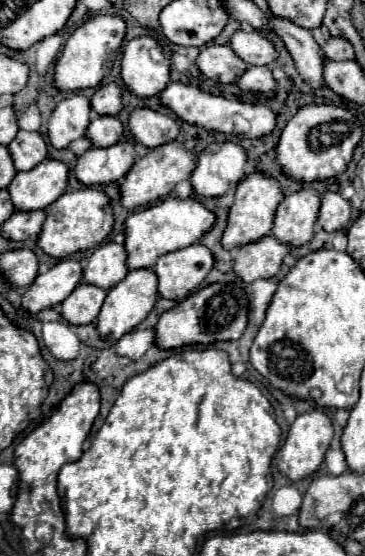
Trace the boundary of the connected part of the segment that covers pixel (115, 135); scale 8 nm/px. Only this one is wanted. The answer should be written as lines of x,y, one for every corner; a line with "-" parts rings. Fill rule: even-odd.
93,115
87,137
93,141
95,147
109,147
115,145
123,135
123,125
119,117
113,115

